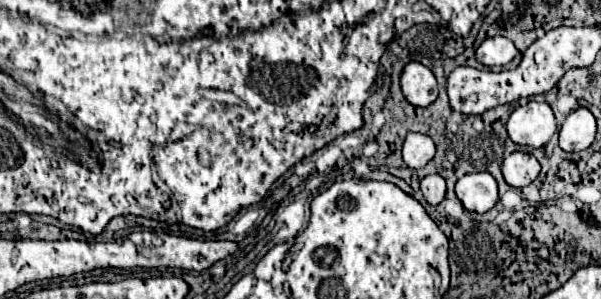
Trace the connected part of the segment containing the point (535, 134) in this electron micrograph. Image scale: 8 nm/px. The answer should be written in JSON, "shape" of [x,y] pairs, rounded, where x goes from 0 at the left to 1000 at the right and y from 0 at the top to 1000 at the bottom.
{"shape":[[[879,338],[845,398],[845,452],[859,485],[902,492],[925,445],[925,391],[912,344]]]}

